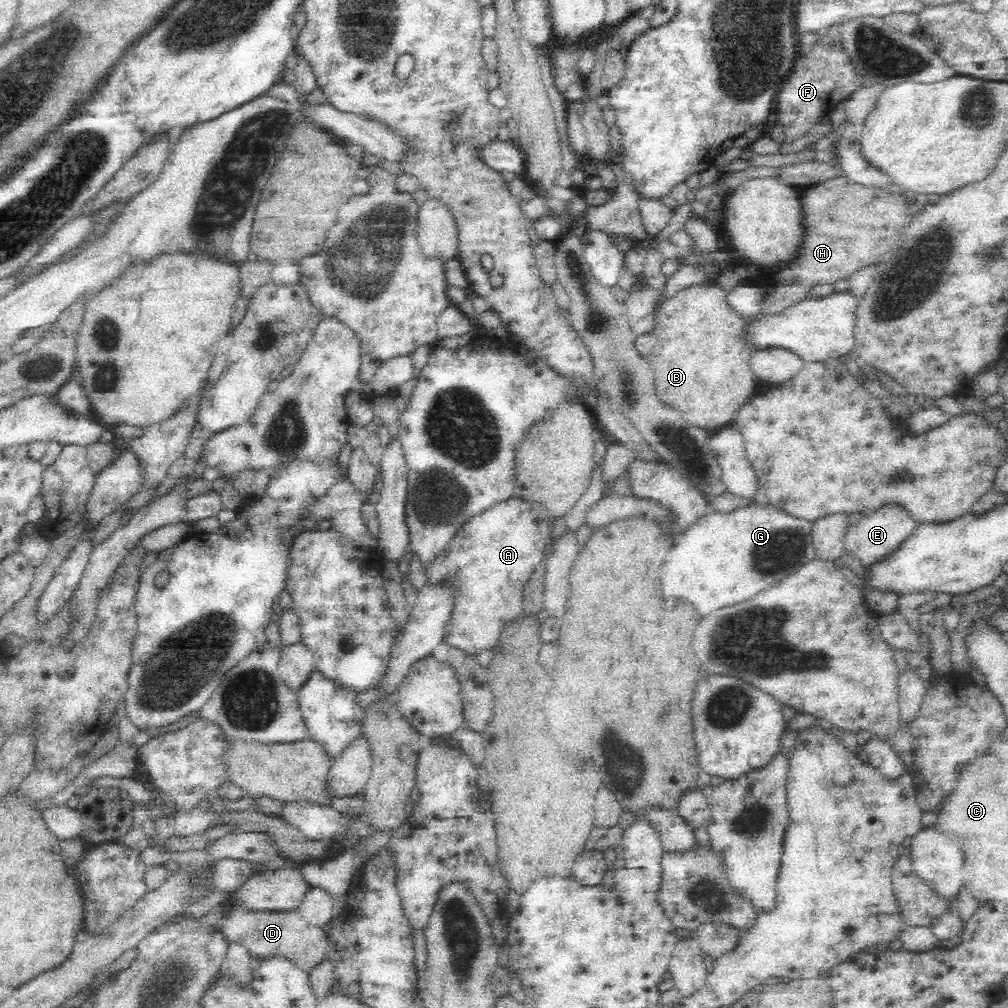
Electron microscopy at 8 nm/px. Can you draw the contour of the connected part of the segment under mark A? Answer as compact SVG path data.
M510 496L462 520L446 548L423 564L426 586L442 585L452 593L453 608L444 626L444 644L473 657L498 644L503 628L520 617L523 588L544 558L551 521L540 502Z

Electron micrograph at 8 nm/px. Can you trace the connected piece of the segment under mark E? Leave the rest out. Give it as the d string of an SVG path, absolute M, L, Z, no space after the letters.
M888 505L871 515L863 516L858 523L849 525L844 537L845 554L858 558L862 566L872 568L880 560L892 554L916 530L917 523L900 507Z

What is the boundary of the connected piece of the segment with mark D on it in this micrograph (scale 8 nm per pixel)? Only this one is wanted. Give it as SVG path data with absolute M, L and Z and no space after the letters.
M238 906L227 916L221 929L232 943L240 944L255 961L284 957L308 975L326 959L327 938L324 931L306 924L298 910L258 910Z

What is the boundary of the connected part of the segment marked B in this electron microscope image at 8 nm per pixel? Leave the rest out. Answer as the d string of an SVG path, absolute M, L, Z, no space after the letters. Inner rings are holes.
M704 282L690 285L667 297L655 313L652 333L657 337L653 352L646 359L654 375L658 399L678 412L692 426L717 431L730 424L740 406L744 406L756 392L756 380L748 368L748 360L754 352L752 346L743 344L737 335L745 324L744 318L726 303L726 291L716 283Z

